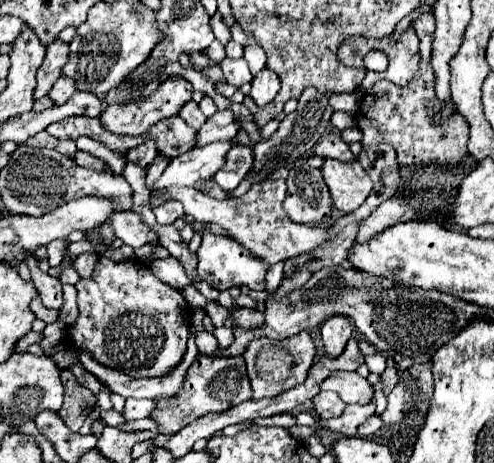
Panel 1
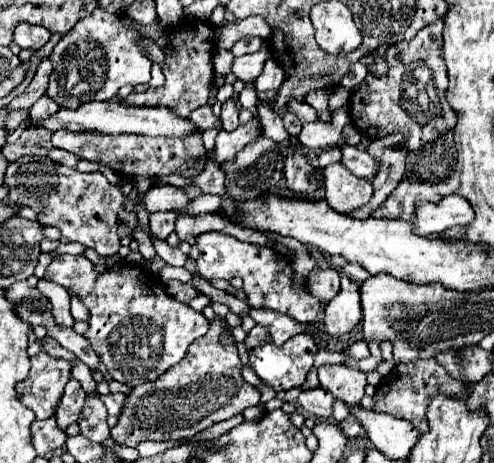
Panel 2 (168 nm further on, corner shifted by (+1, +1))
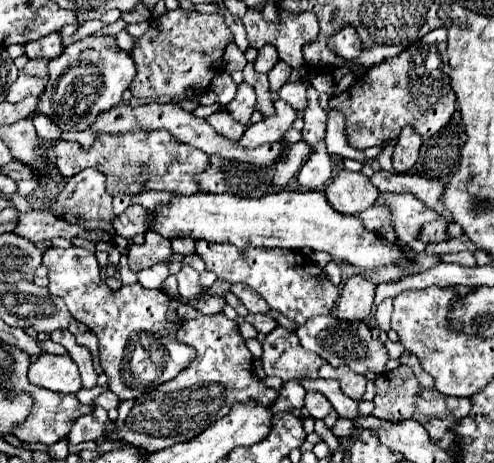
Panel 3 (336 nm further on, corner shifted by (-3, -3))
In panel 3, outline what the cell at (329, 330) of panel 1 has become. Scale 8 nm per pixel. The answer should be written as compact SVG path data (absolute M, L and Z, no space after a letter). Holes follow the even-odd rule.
M360 276L348 278L346 284L342 286L342 294L336 304L336 316L340 320L350 320L350 322L366 320L372 312L374 290L376 290L376 284L360 278Z

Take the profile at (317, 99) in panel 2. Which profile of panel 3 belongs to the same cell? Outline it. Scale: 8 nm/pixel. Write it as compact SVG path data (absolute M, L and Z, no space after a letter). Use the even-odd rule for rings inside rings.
M298 80L298 82L294 82L294 84L286 84L286 86L282 86L282 90L278 92L278 96L284 100L284 102L288 102L294 110L298 110L298 112L304 112L306 108L308 108L308 98L306 98L306 92L308 92L308 88L310 88L312 84L310 84L310 80Z

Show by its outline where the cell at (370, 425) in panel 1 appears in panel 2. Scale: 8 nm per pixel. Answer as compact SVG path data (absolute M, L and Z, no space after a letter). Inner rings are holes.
M354 416L346 418L344 422L340 422L340 428L344 430L344 434L348 434L348 438L354 438L354 436L362 436L364 434L364 428L360 426L360 422Z

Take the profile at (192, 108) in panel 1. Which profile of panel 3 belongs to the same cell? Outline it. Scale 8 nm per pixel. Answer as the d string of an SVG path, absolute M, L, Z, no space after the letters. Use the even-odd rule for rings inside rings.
M214 112L212 116L208 116L206 118L208 122L210 122L210 126L218 132L218 134L222 134L222 136L226 136L226 138L230 138L230 140L240 140L240 134L246 130L246 126L240 126L228 112Z

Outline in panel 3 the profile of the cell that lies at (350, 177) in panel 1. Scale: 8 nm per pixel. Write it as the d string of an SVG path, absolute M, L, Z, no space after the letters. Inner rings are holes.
M340 170L324 188L332 208L340 214L360 214L378 198L378 190L362 172Z

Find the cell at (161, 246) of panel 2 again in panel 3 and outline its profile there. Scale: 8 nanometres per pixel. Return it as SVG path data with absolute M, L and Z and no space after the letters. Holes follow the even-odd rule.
M182 264L182 270L176 274L176 278L178 278L178 292L182 298L192 298L202 290L198 282L198 272L188 264Z

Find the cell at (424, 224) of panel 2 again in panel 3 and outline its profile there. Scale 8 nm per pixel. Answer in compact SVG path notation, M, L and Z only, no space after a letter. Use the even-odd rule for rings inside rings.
M410 192L402 194L382 194L380 204L390 206L392 210L392 226L396 228L396 238L400 244L408 244L420 236L420 230L426 222L432 222L438 218L438 212L424 206L422 200L418 200Z

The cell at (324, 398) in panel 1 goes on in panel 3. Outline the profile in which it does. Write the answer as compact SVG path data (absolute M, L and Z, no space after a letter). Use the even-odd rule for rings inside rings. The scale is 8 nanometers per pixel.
M308 392L306 394L306 404L304 408L308 410L308 416L314 418L314 420L324 420L328 416L328 412L332 410L328 398L324 398L322 394L318 392Z

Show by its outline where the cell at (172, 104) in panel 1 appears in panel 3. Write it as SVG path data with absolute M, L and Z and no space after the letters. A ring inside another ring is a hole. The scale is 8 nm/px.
M178 8L162 18L156 18L154 26L136 40L132 50L138 70L130 86L132 94L142 98L172 96L174 102L180 102L208 90L212 76L222 70L224 48L232 40L232 32L218 14L200 14Z

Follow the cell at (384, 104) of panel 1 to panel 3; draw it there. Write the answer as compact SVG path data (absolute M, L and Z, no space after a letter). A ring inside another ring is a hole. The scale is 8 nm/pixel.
M442 26L428 32L400 56L374 64L364 76L358 76L346 92L330 98L328 104L346 116L348 140L360 150L397 139L408 124L428 140L450 122L456 110L456 96L450 88L448 74L446 30Z

